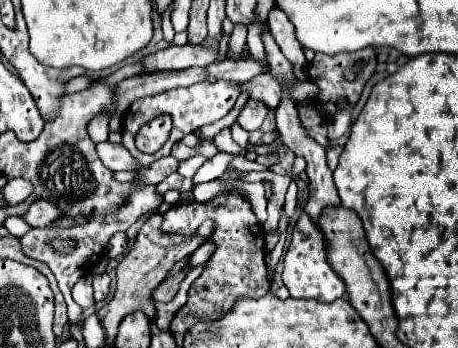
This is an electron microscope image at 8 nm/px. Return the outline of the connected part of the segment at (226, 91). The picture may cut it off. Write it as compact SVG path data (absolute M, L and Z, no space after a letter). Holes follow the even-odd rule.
M204 80L204 82L192 84L192 86L188 86L188 88L176 88L176 90L168 90L168 92L156 94L156 96L138 98L134 104L130 104L128 112L124 114L122 146L124 146L138 162L142 162L142 164L146 166L146 164L150 164L150 162L154 162L154 160L158 160L158 158L170 155L172 146L186 136L186 134L195 132L198 128L202 128L204 124L212 124L212 122L224 118L224 116L232 110L232 106L234 106L238 94L240 94L240 84L238 84L238 82L228 82L228 80L208 82L208 80ZM164 114L172 116L173 127L168 140L158 152L142 154L142 152L136 150L136 146L134 146L134 136L136 136L136 132L140 130L140 124L146 124L146 122L150 122L154 116Z

